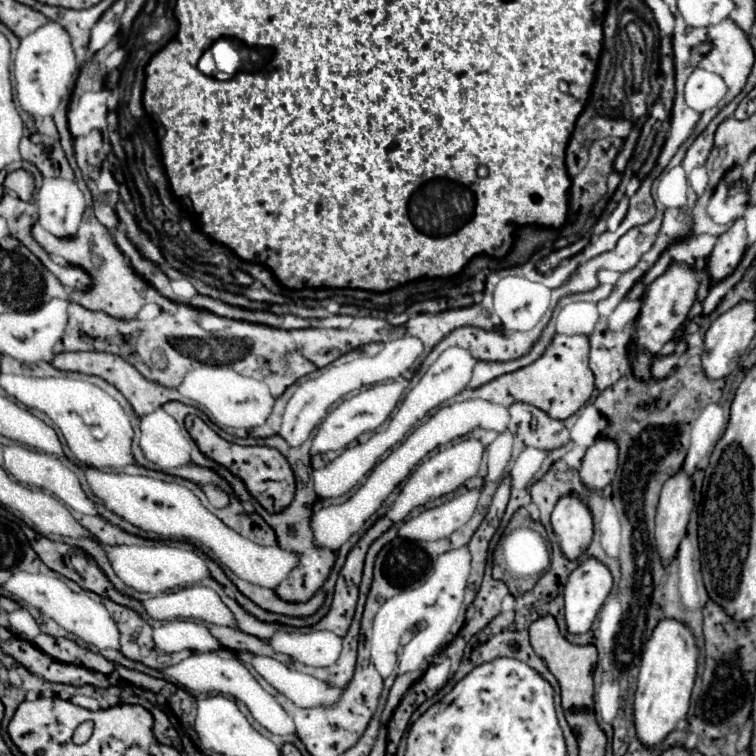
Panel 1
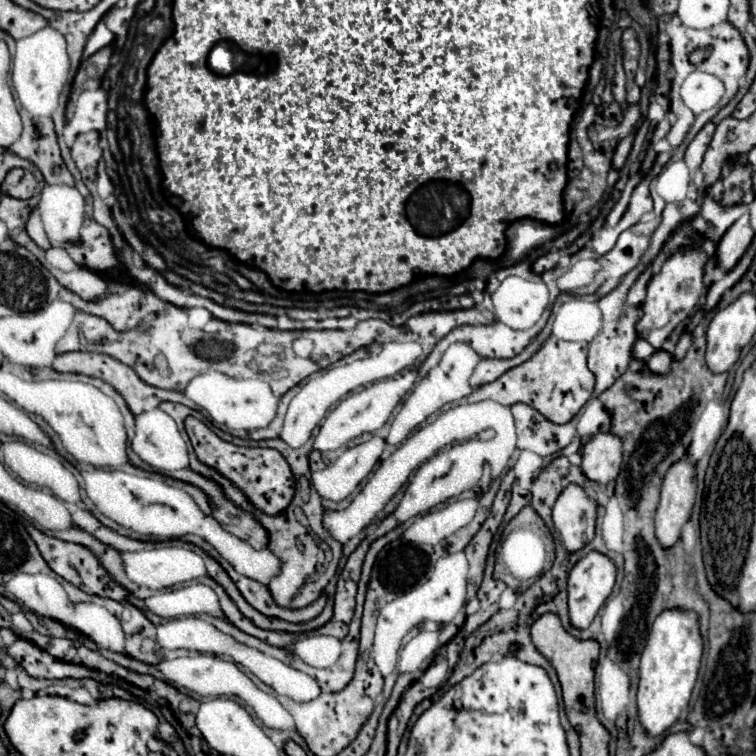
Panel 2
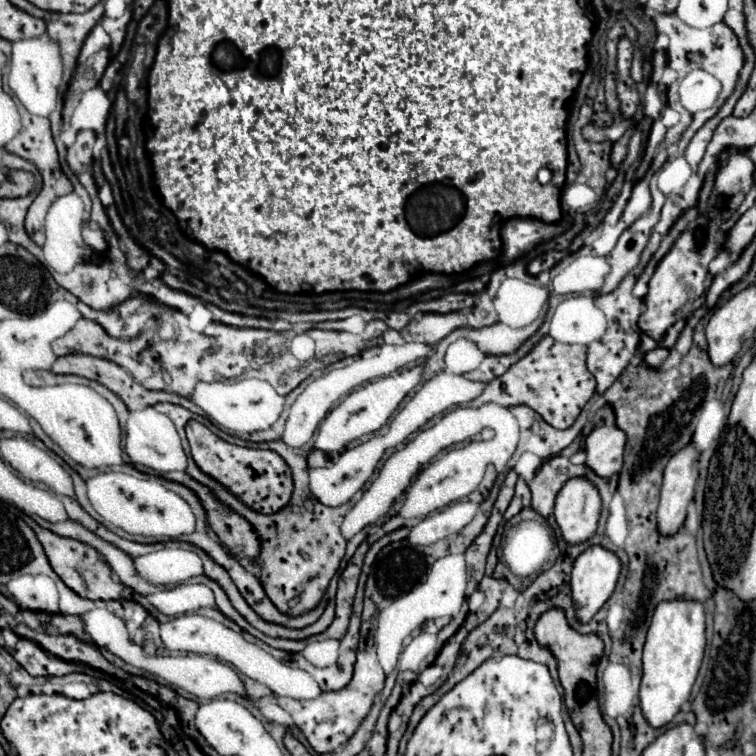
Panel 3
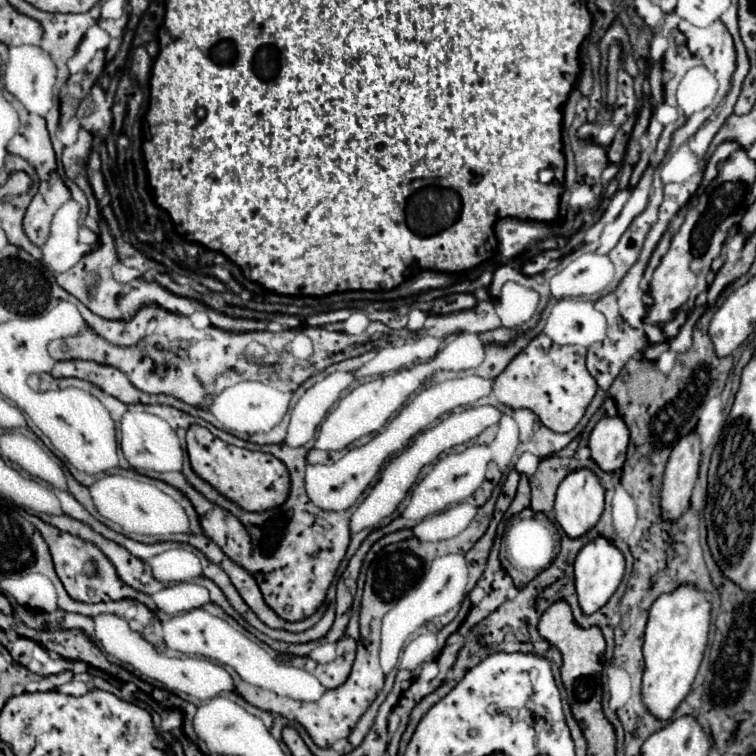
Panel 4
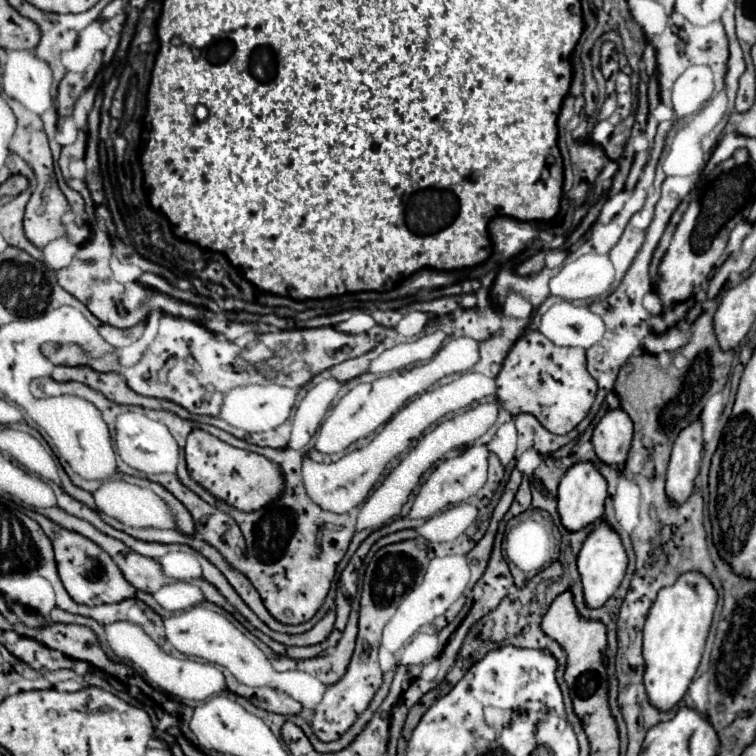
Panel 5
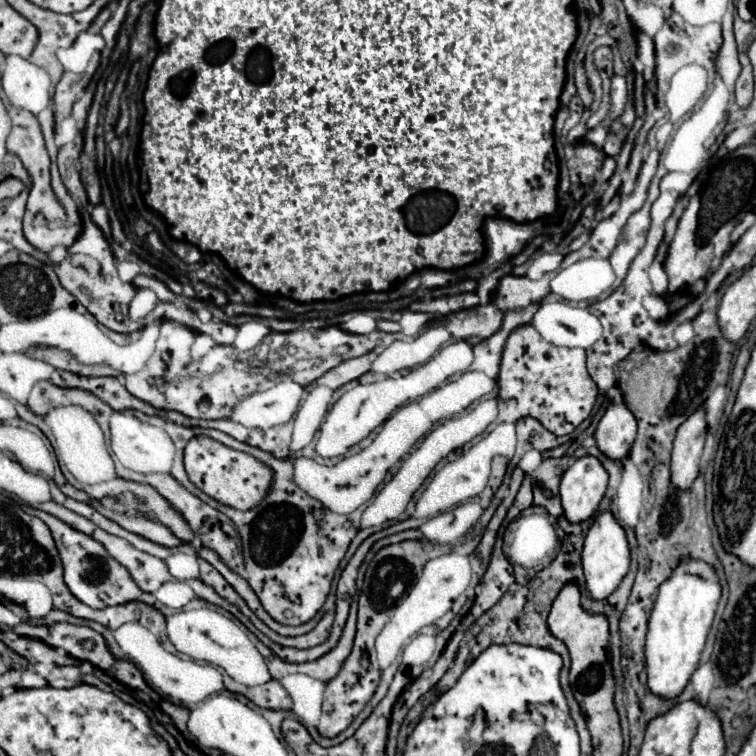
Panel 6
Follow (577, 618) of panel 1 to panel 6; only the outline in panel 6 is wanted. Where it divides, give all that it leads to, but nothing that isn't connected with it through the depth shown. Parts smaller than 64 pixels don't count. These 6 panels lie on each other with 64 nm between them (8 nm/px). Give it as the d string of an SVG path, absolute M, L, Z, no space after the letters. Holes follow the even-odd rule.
M612 512L598 514L586 534L584 550L582 550L582 570L584 570L586 588L592 596L592 600L608 598L618 588L622 578L626 576L628 566L630 566L630 550L628 550L624 528L616 522Z

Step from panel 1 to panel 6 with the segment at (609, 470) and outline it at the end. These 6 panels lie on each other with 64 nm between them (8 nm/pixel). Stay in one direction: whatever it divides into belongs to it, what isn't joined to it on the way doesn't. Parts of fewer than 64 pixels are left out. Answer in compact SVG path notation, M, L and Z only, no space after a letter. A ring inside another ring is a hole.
M626 404L610 406L594 432L596 446L610 460L622 460L628 456L630 446L636 438L636 418L628 412Z

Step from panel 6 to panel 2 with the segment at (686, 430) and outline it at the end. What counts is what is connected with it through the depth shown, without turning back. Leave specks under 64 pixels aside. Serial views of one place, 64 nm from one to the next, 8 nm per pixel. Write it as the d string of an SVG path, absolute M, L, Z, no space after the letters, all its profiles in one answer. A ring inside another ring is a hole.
M688 458L678 460L664 476L662 496L656 510L656 538L662 548L670 548L680 540L682 526L690 518L696 498L694 466Z

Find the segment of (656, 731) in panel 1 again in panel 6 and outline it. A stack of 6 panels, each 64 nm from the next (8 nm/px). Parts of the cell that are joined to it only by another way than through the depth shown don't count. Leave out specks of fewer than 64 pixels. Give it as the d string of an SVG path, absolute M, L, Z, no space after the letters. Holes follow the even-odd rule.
M684 560L684 564L680 564L680 568L676 568L676 572L660 586L658 600L648 618L644 652L648 688L654 696L672 700L684 692L704 650L718 600L720 584L716 572L712 566L700 564L698 560Z

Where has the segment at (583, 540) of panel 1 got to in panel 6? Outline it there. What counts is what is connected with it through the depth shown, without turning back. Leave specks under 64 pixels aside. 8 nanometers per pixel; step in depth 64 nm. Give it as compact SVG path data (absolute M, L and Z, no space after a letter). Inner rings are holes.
M584 456L576 460L568 472L564 472L560 482L560 498L564 508L564 518L570 524L580 524L594 518L598 504L604 498L608 484L608 474L594 456Z

